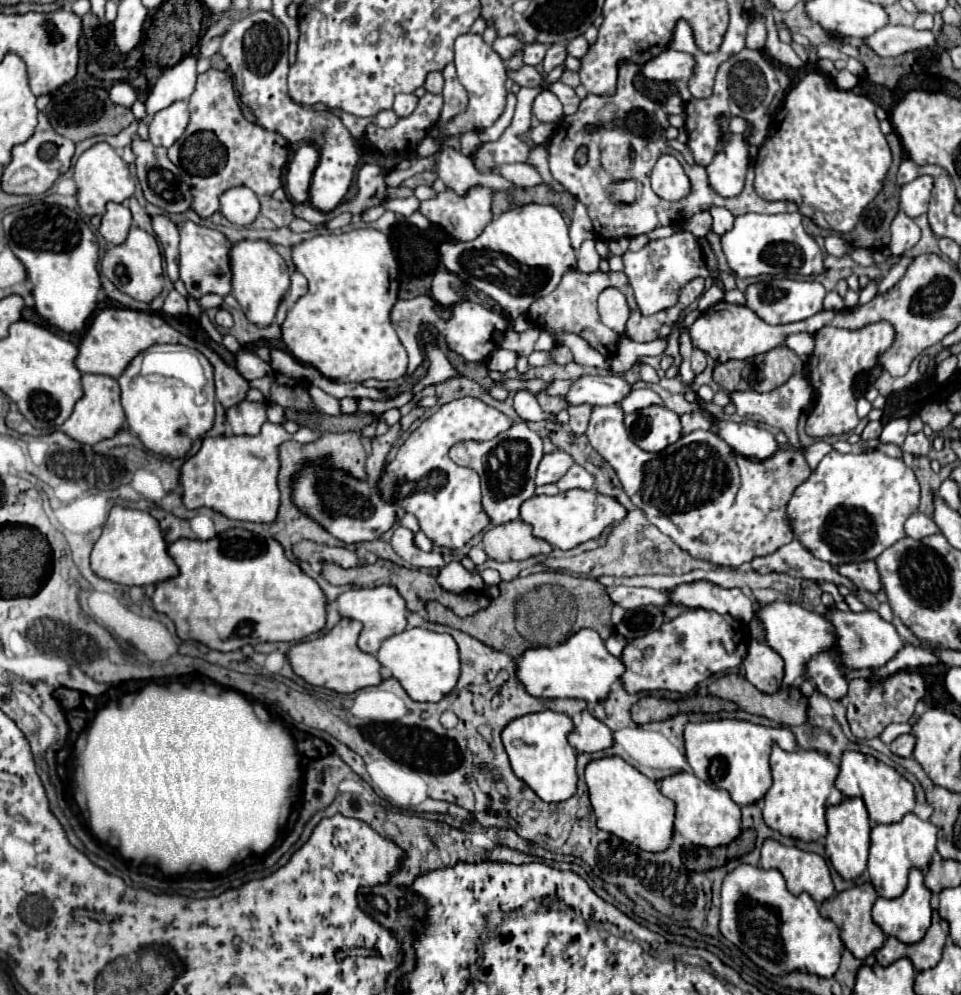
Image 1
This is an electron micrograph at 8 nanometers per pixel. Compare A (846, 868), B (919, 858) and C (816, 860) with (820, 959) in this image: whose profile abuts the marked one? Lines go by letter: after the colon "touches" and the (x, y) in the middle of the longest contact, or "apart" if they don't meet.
A: apart
B: apart
C: touches (787, 884)

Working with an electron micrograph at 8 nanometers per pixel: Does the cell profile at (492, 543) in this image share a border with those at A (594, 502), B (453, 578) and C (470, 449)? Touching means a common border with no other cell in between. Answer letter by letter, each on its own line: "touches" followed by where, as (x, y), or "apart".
A: touches (534, 534)
B: apart
C: touches (505, 522)

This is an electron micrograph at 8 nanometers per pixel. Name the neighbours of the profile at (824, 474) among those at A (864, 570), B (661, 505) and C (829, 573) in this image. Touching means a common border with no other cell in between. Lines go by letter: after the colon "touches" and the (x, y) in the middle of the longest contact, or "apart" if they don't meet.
A: touches (854, 561)
B: touches (788, 503)
C: touches (812, 552)

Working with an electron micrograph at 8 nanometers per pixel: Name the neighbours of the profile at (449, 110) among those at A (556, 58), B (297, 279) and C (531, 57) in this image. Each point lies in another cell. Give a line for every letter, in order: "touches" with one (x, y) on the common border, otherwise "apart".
A: apart
B: apart
C: apart

